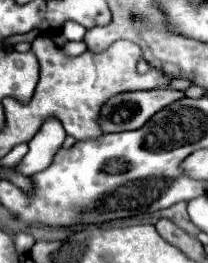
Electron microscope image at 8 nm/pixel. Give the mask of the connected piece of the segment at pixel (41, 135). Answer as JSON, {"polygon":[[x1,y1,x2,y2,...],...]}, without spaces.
{"polygon":[[50,118,50,122,44,122,42,128,36,132,36,136,28,142,30,150,20,162,18,170,26,176,46,170,52,164,56,152,62,148,64,138,66,138,66,132,56,118]]}

